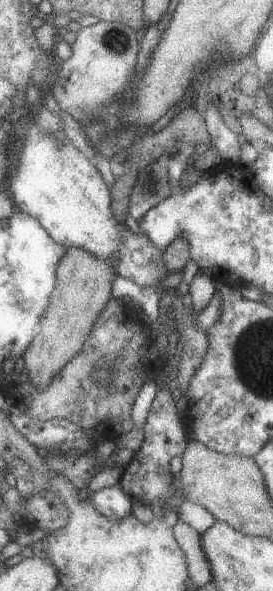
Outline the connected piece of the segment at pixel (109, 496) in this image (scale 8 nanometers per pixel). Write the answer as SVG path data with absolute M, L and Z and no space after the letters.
M118 484L93 493L91 500L100 514L109 519L117 518L118 521L131 514L134 503Z

